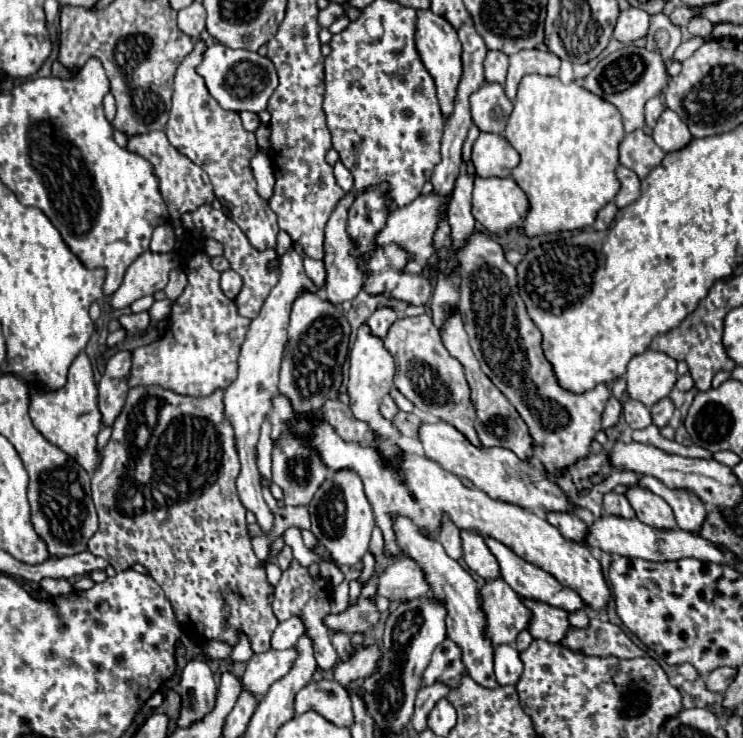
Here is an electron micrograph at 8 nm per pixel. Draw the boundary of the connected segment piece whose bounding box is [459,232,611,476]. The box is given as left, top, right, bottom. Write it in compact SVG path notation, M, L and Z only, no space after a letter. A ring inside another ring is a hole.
M475 232L471 240L459 252L459 276L461 276L461 300L459 300L459 314L469 334L471 348L481 362L483 372L491 378L491 382L507 396L507 400L517 408L521 418L525 420L529 434L533 438L537 454L531 458L539 460L547 474L561 476L571 464L585 458L589 454L591 442L595 434L601 430L601 414L605 404L611 396L605 384L595 386L591 392L575 396L571 392L563 392L559 384L555 384L555 376L551 376L551 364L547 364L543 350L541 350L541 332L529 318L525 304L517 292L517 272L515 266L505 260L503 248L489 236Z

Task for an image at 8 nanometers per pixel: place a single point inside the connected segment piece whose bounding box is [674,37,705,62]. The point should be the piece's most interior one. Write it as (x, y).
(687, 48)

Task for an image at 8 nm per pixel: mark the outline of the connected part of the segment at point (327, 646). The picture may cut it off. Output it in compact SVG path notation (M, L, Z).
M297 560L291 562L289 570L283 572L279 584L275 586L275 598L273 598L273 612L277 616L277 620L287 620L291 616L299 616L305 624L305 634L311 638L313 642L313 650L315 650L315 660L317 660L317 666L321 670L331 670L337 662L337 652L331 644L331 636L327 632L327 626L325 626L325 616L329 614L329 582L321 576L311 576L307 572L305 566L301 566Z

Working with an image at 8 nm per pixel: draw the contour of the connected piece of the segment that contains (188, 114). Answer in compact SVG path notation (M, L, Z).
M197 42L195 50L177 68L173 108L169 112L165 134L181 154L189 156L191 162L195 162L209 174L217 200L223 204L223 210L229 214L229 218L245 232L251 246L257 250L271 250L275 248L279 226L277 216L275 212L271 212L267 200L257 194L257 184L249 164L259 150L255 134L247 132L241 126L237 112L223 110L219 102L207 94L203 78L195 72L195 64L199 64L203 48L205 42Z

